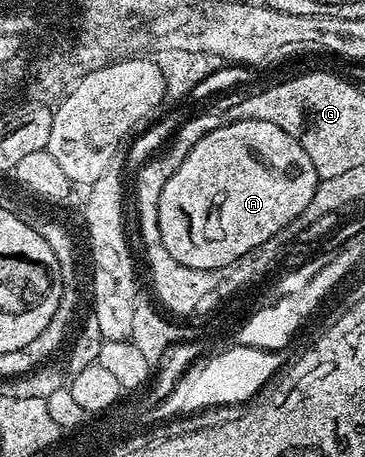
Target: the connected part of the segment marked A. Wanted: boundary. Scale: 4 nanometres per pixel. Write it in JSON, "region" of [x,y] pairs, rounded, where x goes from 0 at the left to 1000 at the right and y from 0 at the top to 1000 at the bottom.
{"region":[[[710,258],[627,267],[622,276],[570,289],[559,306],[504,341],[493,368],[471,376],[471,394],[449,403],[433,449],[438,525],[449,525],[460,556],[515,586],[614,586],[614,578],[636,578],[663,549],[690,551],[690,543],[756,516],[778,490],[811,481],[811,473],[844,455],[844,438],[855,438],[855,420],[866,420],[874,396],[855,350],[844,350],[844,333],[833,333],[811,304],[789,298],[759,267]]]}

